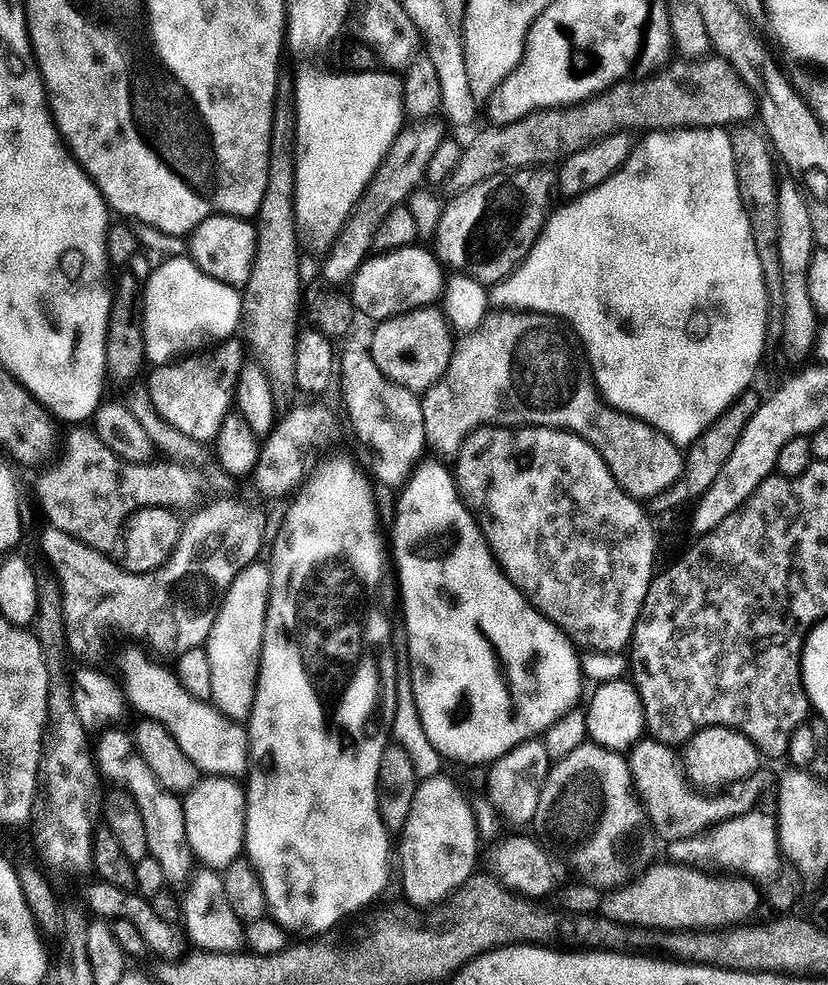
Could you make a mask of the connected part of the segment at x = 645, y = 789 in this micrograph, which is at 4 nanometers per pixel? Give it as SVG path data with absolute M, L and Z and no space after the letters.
M656 746L656 749L646 749L644 776L637 775L634 780L634 788L642 797L647 819L651 821L659 835L661 832L662 835L669 836L667 838L669 841L675 842L688 837L696 837L731 820L753 815L759 809L756 807L760 804L760 795L771 784L773 787L774 776L772 780L767 770L761 770L753 774L749 780L742 780L731 785L730 790L723 794L697 790L681 757L680 760L676 757L676 752L677 749L672 746Z

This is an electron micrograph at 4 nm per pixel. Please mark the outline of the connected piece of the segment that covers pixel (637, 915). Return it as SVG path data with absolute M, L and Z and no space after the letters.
M665 862L649 867L631 884L613 891L604 900L602 914L614 922L633 924L639 928L656 928L660 932L693 930L727 930L744 926L760 908L760 892L743 874L711 876L696 866Z

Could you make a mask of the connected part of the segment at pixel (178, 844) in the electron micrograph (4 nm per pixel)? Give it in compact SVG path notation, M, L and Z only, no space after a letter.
M132 755L123 761L124 772L128 777L124 780L124 788L136 809L142 814L142 822L146 826L146 842L151 859L162 866L168 882L174 880L187 881L193 873L194 857L192 847L186 838L186 818L184 817L184 801L177 793L168 792L154 778L154 774L146 766L139 755Z

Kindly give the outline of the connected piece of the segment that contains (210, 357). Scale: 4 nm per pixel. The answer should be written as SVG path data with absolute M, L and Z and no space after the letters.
M233 338L217 343L211 350L157 367L146 385L146 391L157 408L157 413L175 430L180 430L194 440L215 441L223 428L224 420L233 411L234 401L241 387L244 352L246 354L245 345Z

